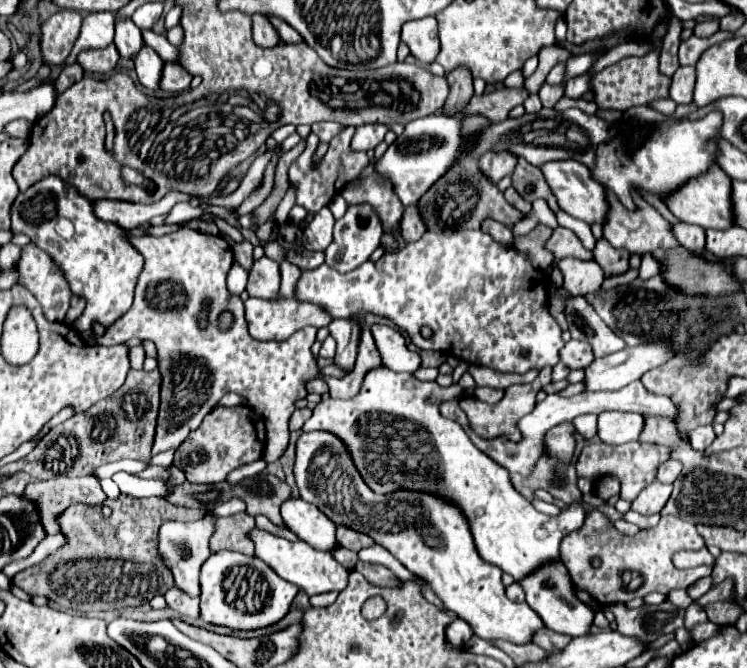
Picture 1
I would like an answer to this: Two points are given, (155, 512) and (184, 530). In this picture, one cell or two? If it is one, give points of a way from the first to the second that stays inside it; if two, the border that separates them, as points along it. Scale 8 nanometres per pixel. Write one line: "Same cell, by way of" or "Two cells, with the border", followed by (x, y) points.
Two cells, with the border (175, 584), (170, 569), (165, 566), (158, 551), (158, 529), (167, 520), (193, 521), (202, 519), (206, 511)

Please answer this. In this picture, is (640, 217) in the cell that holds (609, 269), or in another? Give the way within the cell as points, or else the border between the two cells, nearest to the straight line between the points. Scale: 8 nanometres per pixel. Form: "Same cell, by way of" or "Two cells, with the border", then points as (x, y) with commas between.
Two cells, with the border (603, 238), (606, 238), (606, 241), (610, 243), (612, 247), (627, 249), (631, 254)

